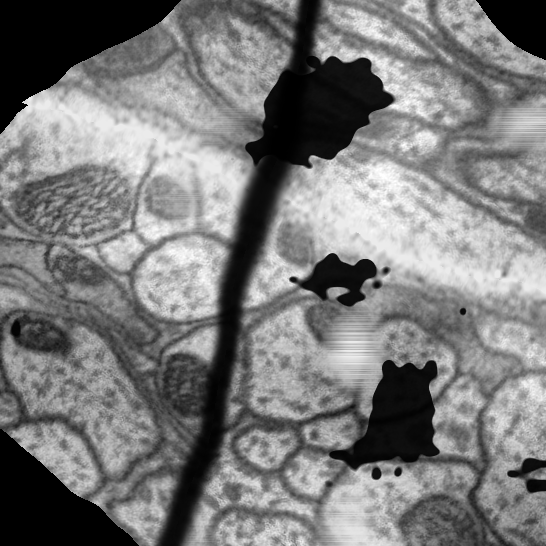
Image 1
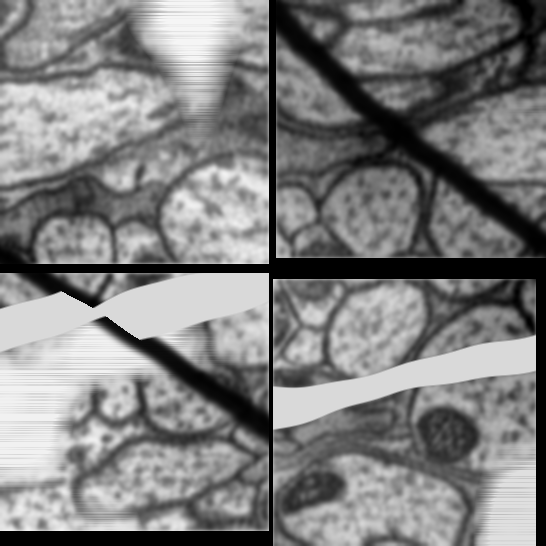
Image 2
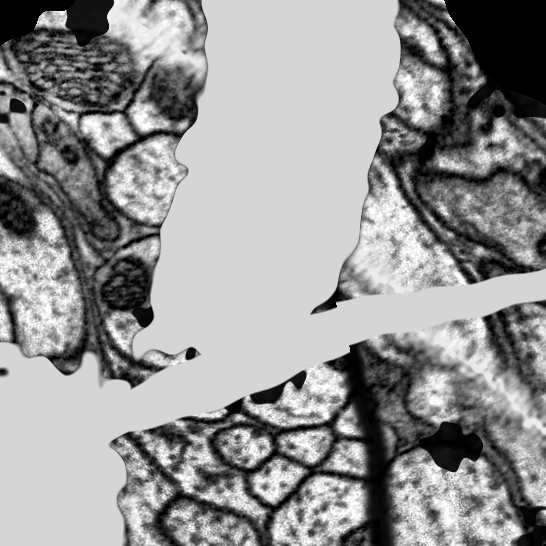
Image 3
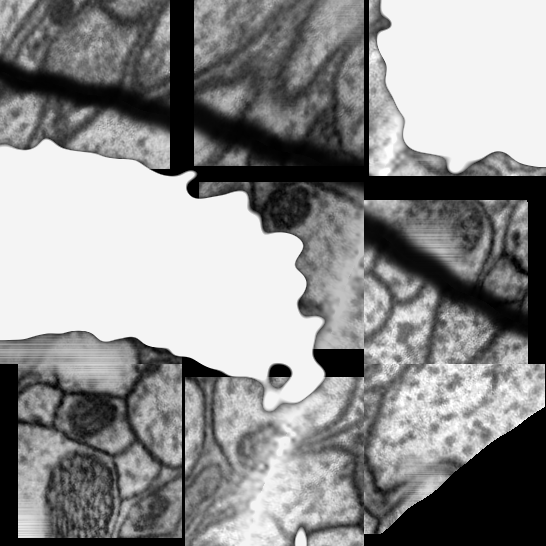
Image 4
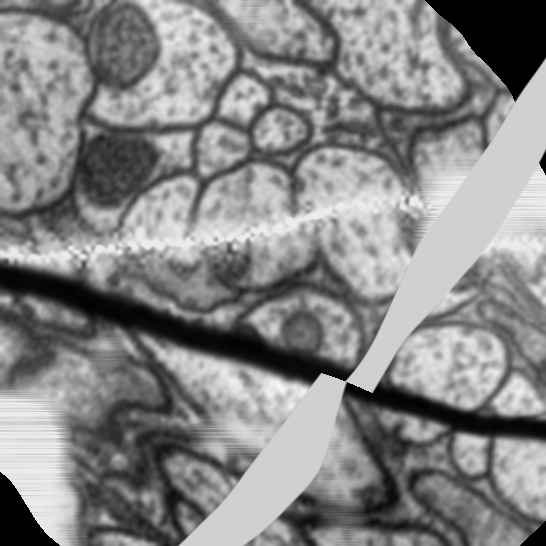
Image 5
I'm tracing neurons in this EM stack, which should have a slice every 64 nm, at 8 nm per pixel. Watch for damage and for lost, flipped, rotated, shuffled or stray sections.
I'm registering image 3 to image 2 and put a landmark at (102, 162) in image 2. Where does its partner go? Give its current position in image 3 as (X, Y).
(432, 374)

